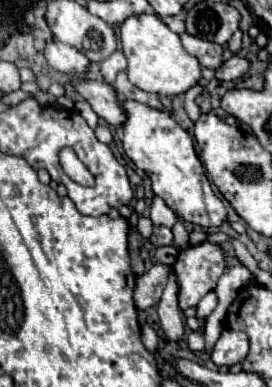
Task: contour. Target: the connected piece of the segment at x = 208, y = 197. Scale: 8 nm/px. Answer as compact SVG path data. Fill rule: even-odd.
M124 99L120 105L128 115L126 123L122 125L124 151L134 165L150 177L154 193L164 199L182 221L196 223L204 229L218 229L226 221L226 209L220 197L216 197L212 191L206 171L196 157L190 135L166 111L156 111L144 103Z

